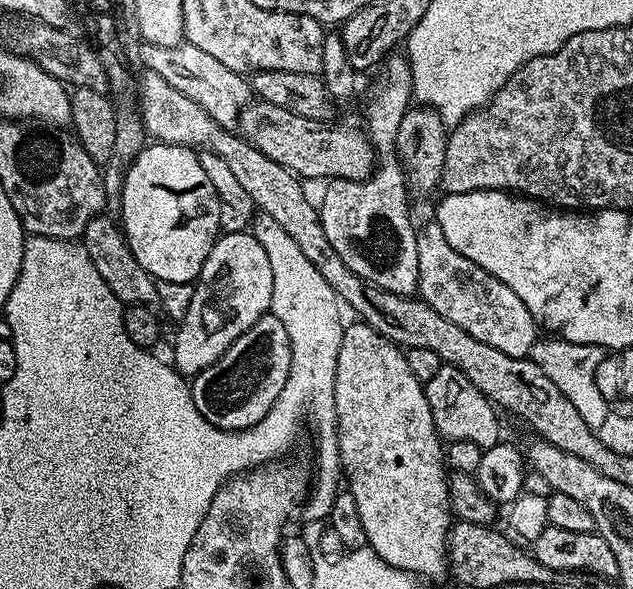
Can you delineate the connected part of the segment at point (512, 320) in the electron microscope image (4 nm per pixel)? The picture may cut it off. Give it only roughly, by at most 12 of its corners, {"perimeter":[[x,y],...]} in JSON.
{"perimeter":[[416,233],[419,299],[466,334],[527,357],[526,302],[458,254]]}

